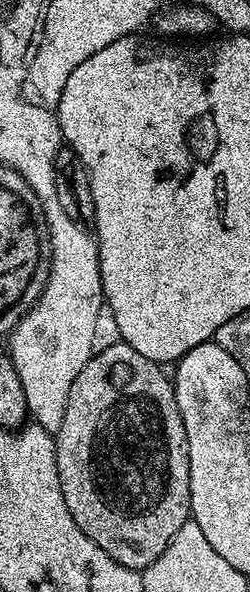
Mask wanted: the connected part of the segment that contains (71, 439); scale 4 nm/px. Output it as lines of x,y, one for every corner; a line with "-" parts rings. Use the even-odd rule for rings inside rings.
119,341
113,347
94,354
85,367
81,367
81,375
73,379
73,387
69,387
69,403
65,403
65,419
61,419
61,427
53,434
55,439
55,458
57,459
57,475
61,479
61,495
65,495
65,507
69,507
69,515
85,531
85,535
105,555
109,555
117,563
136,571
145,570
167,547
177,531
191,517
191,492
189,491
189,451
185,439
185,423
181,419
181,411
177,411
175,386
172,378
163,374
164,366
157,361
145,359
141,351
133,351
125,342

